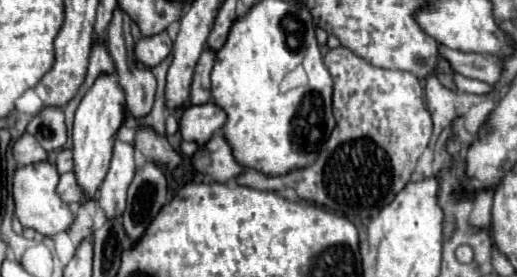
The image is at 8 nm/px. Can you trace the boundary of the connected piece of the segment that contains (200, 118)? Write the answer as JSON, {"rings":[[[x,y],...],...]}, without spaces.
{"rings":[[[213,102],[207,104],[191,104],[183,108],[179,120],[179,132],[183,140],[191,140],[197,144],[205,144],[217,130],[223,128],[227,116]]]}

